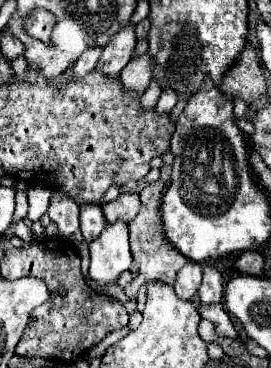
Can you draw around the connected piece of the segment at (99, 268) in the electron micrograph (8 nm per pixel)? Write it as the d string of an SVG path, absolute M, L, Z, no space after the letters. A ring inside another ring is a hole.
M121 220L107 224L103 232L89 242L89 276L99 284L115 282L123 270L129 270L133 258L129 250L129 228Z

